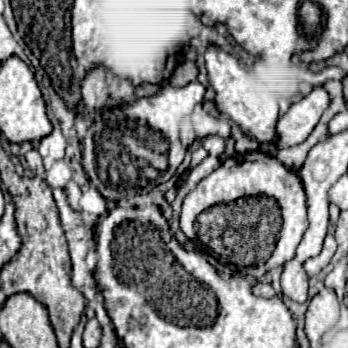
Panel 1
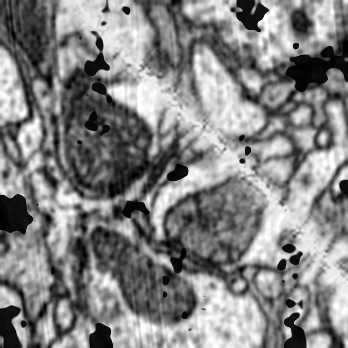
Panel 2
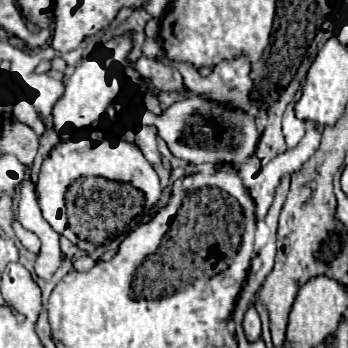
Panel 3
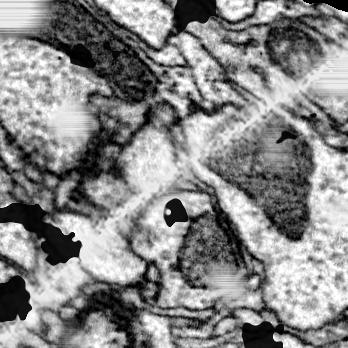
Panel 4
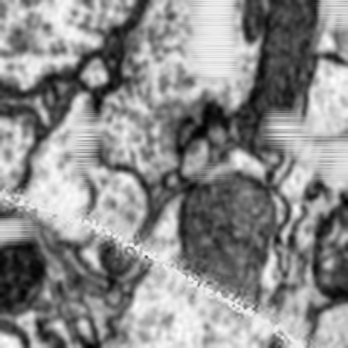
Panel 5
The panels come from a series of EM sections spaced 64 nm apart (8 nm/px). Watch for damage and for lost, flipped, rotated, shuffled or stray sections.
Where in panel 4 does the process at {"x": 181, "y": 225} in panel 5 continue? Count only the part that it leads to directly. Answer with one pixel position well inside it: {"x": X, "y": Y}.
{"x": 326, "y": 246}

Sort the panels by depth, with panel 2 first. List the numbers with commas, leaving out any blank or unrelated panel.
2, 1, 3, 4, 5

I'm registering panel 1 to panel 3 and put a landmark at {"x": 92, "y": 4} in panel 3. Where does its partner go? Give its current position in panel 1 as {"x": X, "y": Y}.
{"x": 254, "y": 29}

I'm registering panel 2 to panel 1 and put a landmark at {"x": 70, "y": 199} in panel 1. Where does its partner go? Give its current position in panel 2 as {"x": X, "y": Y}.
{"x": 46, "y": 189}

